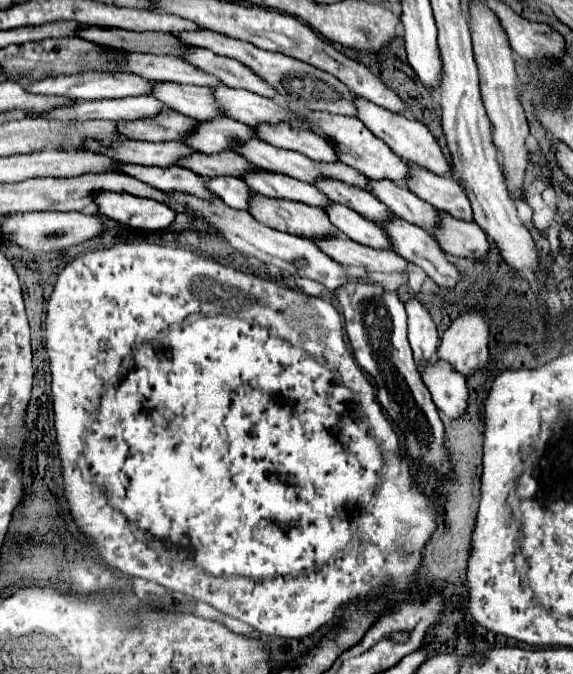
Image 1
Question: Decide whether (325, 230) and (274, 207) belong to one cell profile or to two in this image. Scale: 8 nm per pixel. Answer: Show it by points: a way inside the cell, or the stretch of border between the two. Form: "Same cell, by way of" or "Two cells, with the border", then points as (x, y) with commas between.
Same cell, by way of (290, 207)

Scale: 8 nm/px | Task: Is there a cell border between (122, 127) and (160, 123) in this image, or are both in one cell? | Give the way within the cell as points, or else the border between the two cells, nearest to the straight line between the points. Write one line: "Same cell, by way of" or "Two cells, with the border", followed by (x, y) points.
Same cell, by way of (141, 129)

